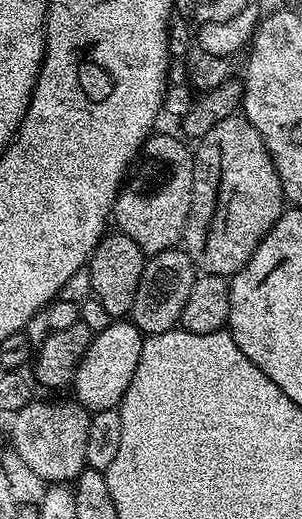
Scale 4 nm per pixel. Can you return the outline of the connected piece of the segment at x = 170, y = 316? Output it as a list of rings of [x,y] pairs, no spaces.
[[[174,247],[162,253],[152,254],[146,260],[145,270],[139,279],[139,291],[135,291],[131,320],[137,330],[143,335],[148,335],[166,333],[168,329],[178,328],[194,280],[195,266],[184,248]]]

